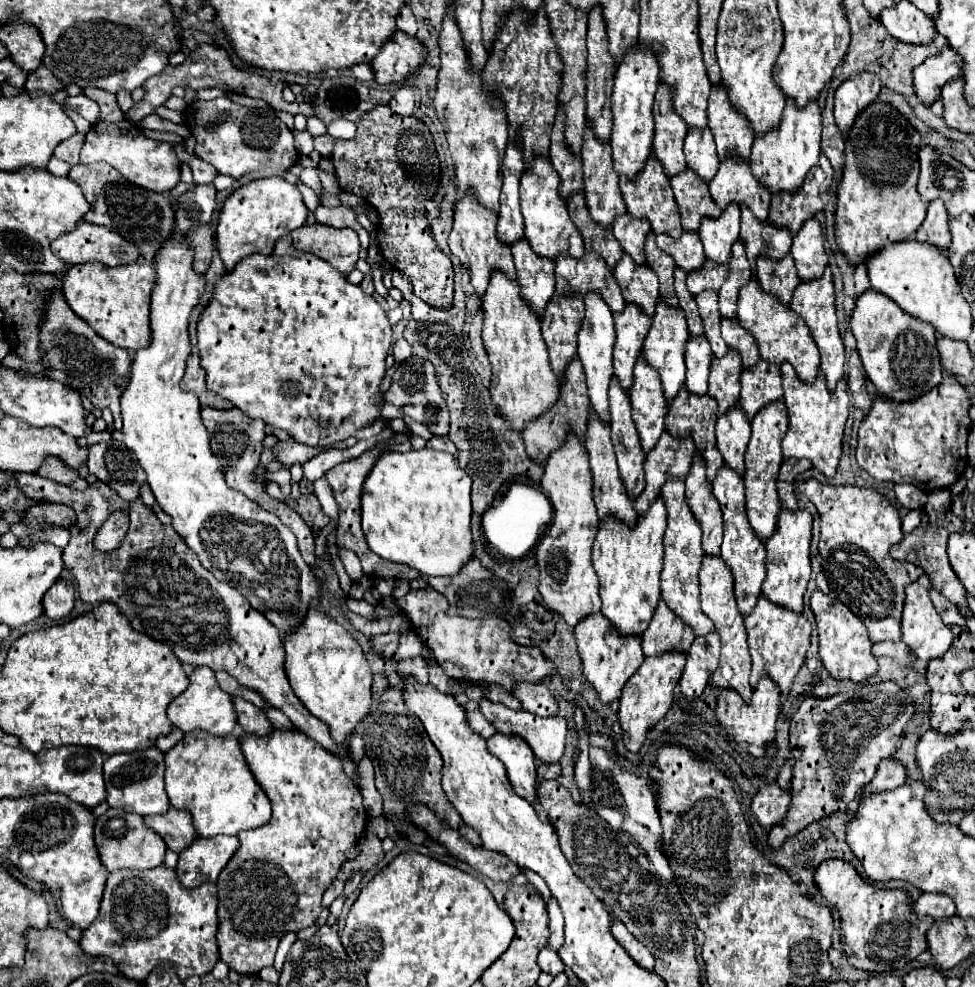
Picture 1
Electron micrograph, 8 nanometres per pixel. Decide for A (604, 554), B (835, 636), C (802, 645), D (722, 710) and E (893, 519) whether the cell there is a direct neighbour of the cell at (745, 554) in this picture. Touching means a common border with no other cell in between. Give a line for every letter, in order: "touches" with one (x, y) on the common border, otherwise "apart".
A: apart
B: apart
C: touches (753, 606)
D: apart
E: apart

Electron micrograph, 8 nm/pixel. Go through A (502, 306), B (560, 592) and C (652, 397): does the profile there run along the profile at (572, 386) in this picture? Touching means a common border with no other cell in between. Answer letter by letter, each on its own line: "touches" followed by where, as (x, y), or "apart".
A: touches (546, 409)
B: touches (564, 441)
C: apart

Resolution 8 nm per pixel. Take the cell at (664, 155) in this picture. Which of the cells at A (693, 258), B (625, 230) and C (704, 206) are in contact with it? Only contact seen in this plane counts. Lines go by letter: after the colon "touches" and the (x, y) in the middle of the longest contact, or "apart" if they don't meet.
A: apart
B: apart
C: touches (677, 172)

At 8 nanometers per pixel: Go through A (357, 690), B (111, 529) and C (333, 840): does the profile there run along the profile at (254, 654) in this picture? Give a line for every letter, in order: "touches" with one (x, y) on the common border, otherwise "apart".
A: touches (303, 703)
B: touches (101, 526)
C: touches (319, 743)

